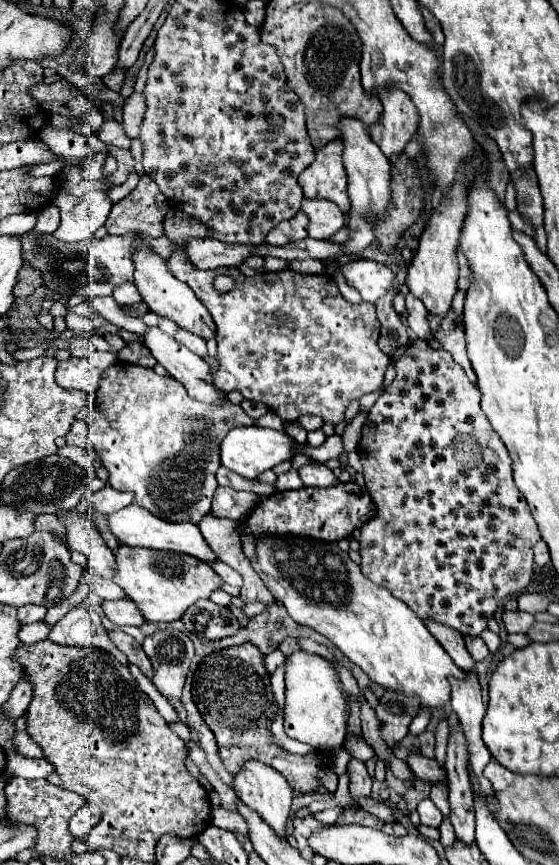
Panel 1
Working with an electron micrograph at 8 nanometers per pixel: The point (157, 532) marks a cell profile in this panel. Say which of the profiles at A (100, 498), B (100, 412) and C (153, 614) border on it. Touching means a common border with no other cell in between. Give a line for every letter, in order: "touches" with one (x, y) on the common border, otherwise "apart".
A: touches (120, 508)
B: touches (163, 518)
C: touches (167, 550)

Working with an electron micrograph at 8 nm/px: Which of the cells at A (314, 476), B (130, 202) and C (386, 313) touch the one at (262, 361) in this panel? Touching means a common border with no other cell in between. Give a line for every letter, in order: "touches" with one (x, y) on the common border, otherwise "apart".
A: apart
B: touches (163, 221)
C: touches (379, 333)

